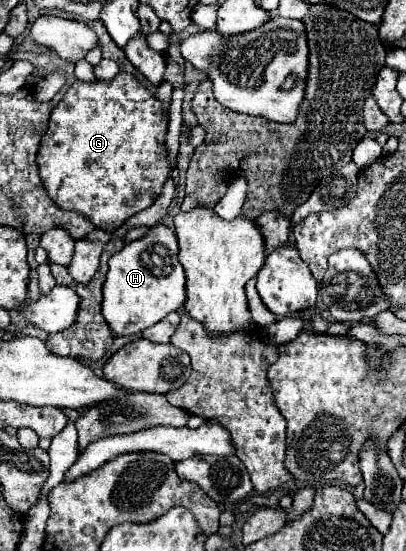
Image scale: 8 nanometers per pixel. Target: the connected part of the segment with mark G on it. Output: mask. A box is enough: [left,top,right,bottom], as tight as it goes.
[37,73,169,231]

